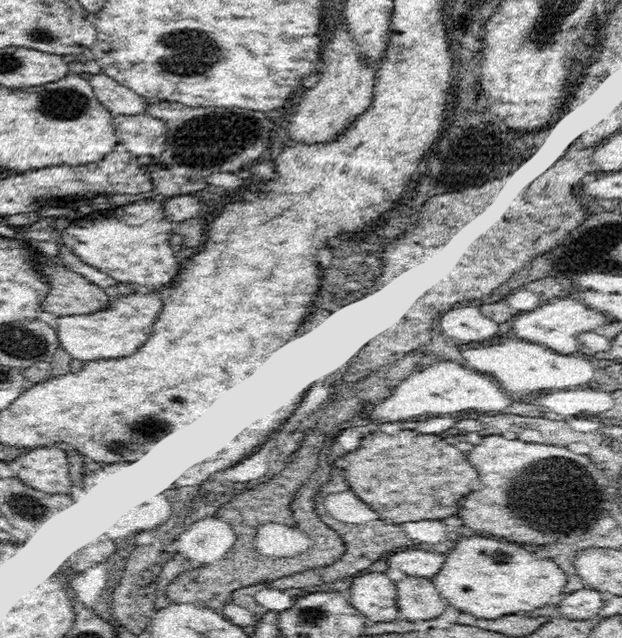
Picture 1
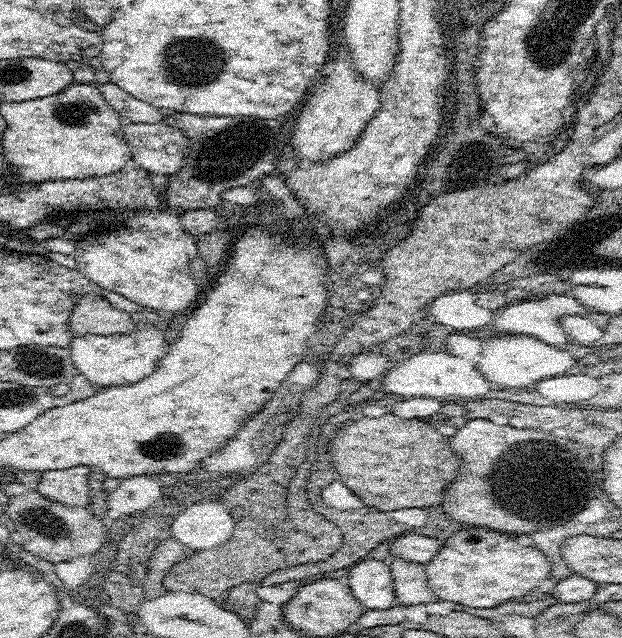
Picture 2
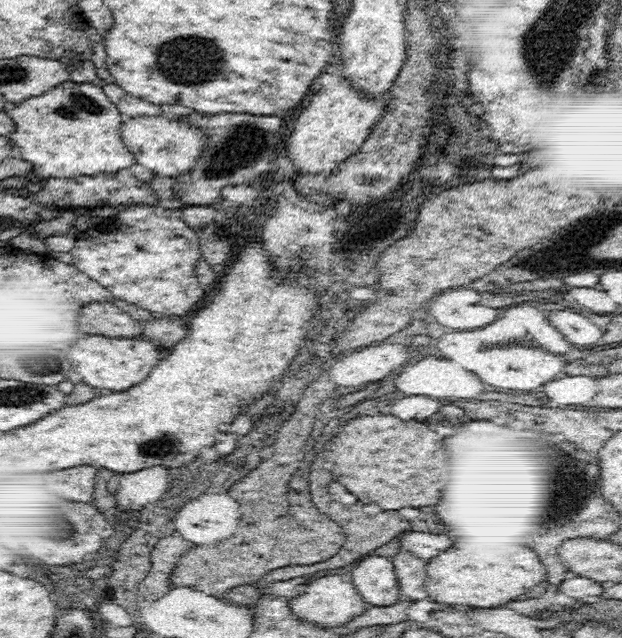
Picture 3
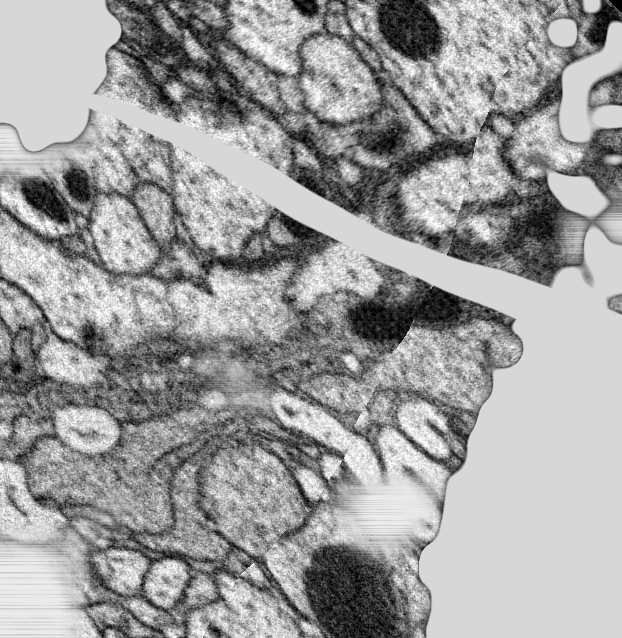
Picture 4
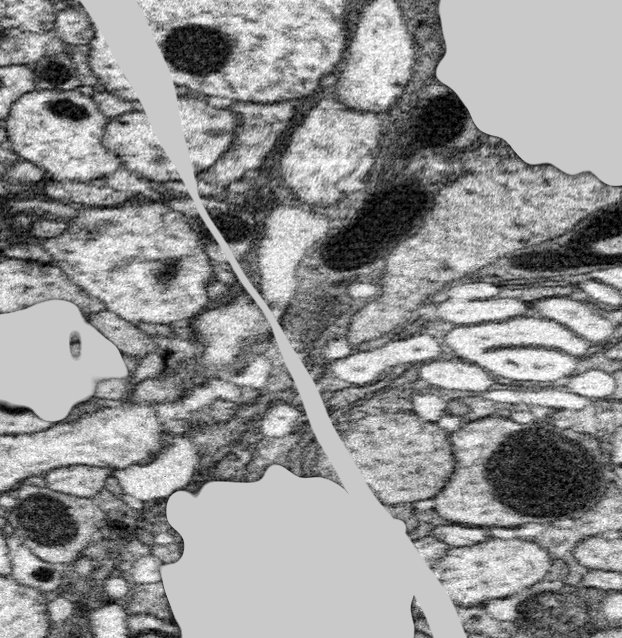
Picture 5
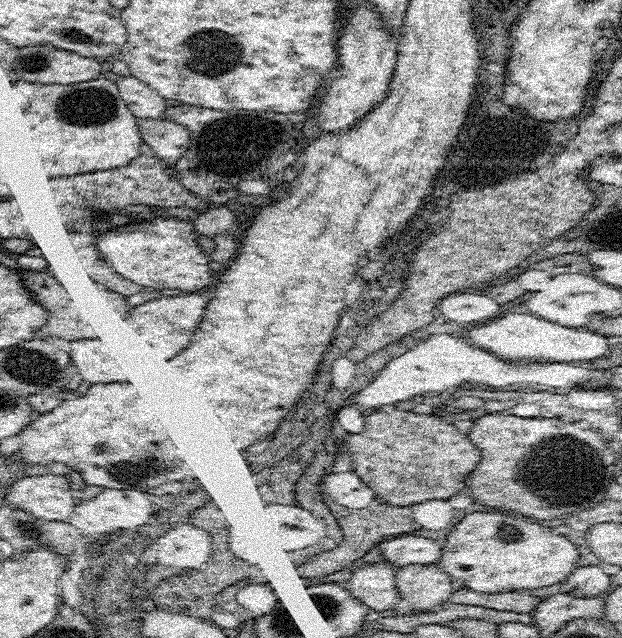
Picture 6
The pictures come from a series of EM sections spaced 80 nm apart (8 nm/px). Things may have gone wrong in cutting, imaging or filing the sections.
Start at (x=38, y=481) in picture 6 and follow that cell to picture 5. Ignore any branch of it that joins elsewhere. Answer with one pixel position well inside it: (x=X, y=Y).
(x=77, y=481)

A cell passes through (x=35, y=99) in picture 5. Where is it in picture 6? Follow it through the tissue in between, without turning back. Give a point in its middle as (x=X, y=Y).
(x=43, y=130)

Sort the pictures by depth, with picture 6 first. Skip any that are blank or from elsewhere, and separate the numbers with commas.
6, 1, 2, 3, 4, 5

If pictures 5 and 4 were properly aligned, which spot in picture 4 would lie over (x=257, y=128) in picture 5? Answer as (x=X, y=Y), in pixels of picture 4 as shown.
(x=402, y=129)

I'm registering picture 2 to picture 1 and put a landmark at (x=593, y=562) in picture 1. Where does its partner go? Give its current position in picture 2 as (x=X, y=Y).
(x=582, y=549)

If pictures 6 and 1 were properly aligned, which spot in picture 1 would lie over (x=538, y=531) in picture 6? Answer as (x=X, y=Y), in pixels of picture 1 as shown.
(x=530, y=555)

